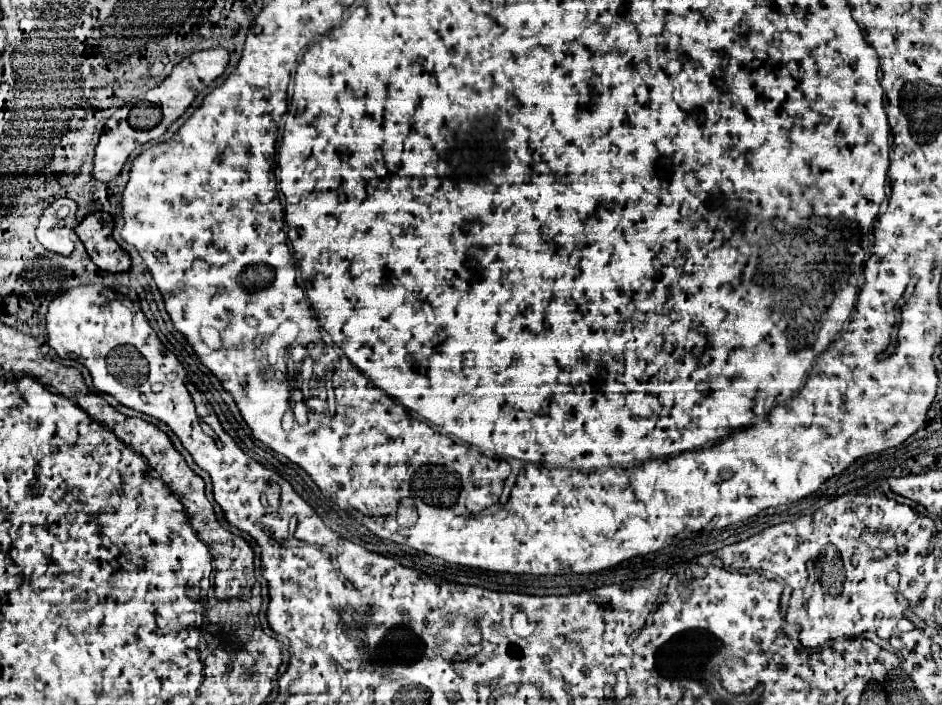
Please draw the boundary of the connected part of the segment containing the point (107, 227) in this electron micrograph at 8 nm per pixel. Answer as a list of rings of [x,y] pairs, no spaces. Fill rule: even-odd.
[[[92,212],[74,228],[74,232],[78,234],[88,256],[100,270],[114,274],[128,272],[130,256],[112,238],[112,228],[114,220],[108,212]]]

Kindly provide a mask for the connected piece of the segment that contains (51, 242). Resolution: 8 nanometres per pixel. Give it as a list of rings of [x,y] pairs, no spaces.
[[[58,198],[42,212],[36,238],[46,250],[62,256],[68,256],[74,250],[74,242],[70,240],[70,232],[76,222],[74,212],[76,202],[70,198]]]

